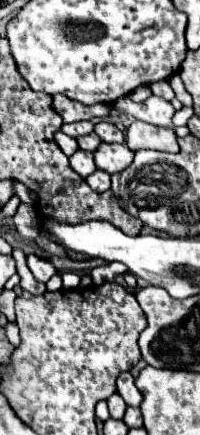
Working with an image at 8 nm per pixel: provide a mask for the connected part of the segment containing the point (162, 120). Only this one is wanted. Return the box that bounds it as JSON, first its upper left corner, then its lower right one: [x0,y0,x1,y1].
[114,95,174,127]

